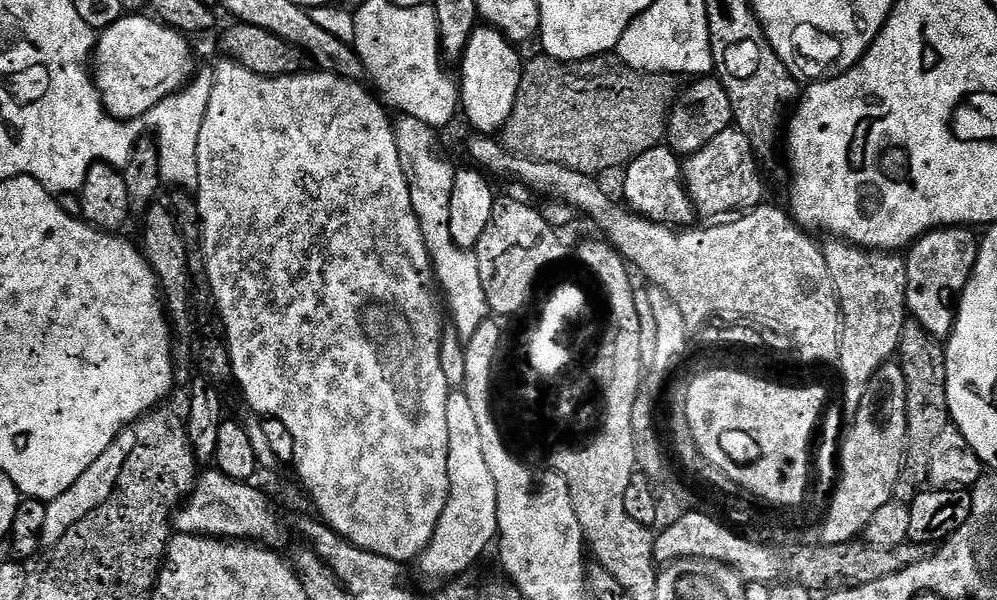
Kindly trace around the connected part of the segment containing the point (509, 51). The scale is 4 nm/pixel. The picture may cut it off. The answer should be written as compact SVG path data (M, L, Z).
M477 27L464 51L464 59L459 61L459 99L462 101L462 116L473 124L481 134L496 134L504 127L514 110L518 98L518 86L524 73L524 64L517 45L507 40L497 28Z

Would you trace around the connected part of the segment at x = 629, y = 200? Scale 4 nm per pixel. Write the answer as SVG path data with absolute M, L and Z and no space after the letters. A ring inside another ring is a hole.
M661 146L646 150L646 154L634 158L626 165L622 175L624 175L622 200L632 212L654 223L677 230L687 230L697 223L696 207L684 184L681 157L671 148Z

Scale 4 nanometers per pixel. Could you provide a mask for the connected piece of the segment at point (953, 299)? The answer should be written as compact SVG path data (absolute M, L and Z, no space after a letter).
M968 226L933 228L906 252L906 302L909 317L941 342L947 341L954 330L960 296L972 278L980 253L980 240L972 232L975 231Z

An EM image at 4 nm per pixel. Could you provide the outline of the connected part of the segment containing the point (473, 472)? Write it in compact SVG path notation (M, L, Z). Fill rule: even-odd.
M462 390L449 391L448 401L446 402L446 431L448 431L448 437L450 438L450 446L448 447L448 453L446 454L446 470L448 471L448 477L450 478L448 501L446 502L446 510L442 510L442 518L438 520L438 526L432 535L432 541L418 557L418 565L420 564L420 572L426 579L452 582L457 578L463 577L460 575L462 575L467 568L474 567L475 564L479 562L480 555L482 555L491 544L493 547L494 541L497 539L500 530L500 523L498 522L498 486L494 484L494 474L490 474L490 466L486 463L486 457L484 451L482 451L482 433L478 427L478 414L474 414L474 409L470 406L470 398L466 398L466 394Z

